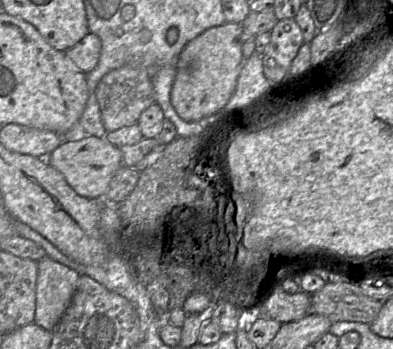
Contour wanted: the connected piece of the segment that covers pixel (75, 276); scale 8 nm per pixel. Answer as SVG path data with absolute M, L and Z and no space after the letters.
M47 255L37 266L34 324L52 331L70 305L80 275Z

